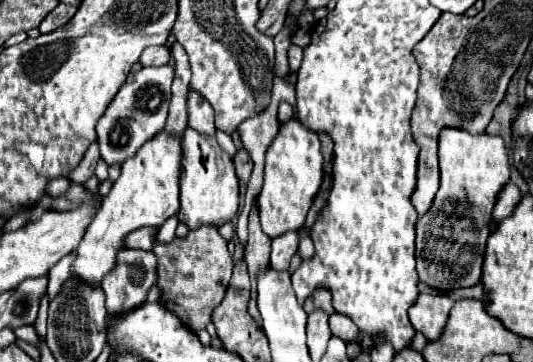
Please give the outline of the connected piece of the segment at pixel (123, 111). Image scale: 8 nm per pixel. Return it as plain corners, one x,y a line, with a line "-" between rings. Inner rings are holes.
158,66
158,68
142,68
128,76
124,86
118,90
116,98
110,102
106,112
96,124
100,156
110,164
122,164
126,158
134,156
142,142
150,140
154,134
162,130
168,116
170,106
170,84
174,78
174,68

